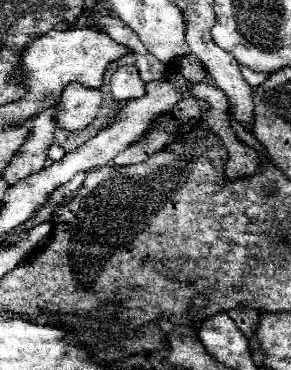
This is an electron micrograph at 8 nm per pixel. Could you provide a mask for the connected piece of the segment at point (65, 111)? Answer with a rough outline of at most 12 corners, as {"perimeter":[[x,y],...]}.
{"perimeter":[[72,81],[62,91],[56,125],[86,129],[102,105],[100,89]]}

